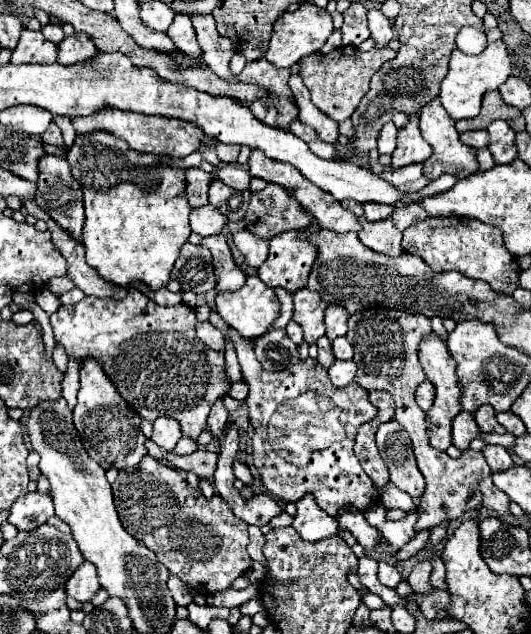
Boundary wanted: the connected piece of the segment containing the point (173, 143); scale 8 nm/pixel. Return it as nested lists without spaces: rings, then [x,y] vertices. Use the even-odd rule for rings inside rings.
[[[105,110],[105,112],[97,112],[93,116],[87,118],[77,118],[73,120],[73,126],[77,130],[77,134],[85,134],[91,132],[93,128],[105,128],[107,132],[127,140],[129,148],[137,150],[137,152],[151,152],[151,154],[159,154],[159,156],[169,156],[173,160],[185,158],[193,152],[197,152],[201,148],[203,142],[203,130],[191,122],[185,120],[173,120],[173,118],[163,118],[163,116],[145,116],[145,114],[137,114],[137,112],[121,112],[121,110]]]

